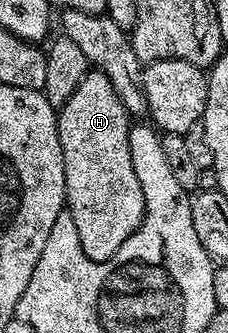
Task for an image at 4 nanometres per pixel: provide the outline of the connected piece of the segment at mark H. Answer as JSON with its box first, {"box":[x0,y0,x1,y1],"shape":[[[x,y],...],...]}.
{"box":[56,71,144,261],"shape":[[[89,71],[78,83],[78,91],[59,109],[56,118],[58,135],[62,143],[64,156],[64,174],[66,175],[66,211],[72,216],[72,225],[78,227],[78,243],[91,261],[105,261],[134,235],[134,231],[144,218],[144,196],[142,183],[134,175],[134,163],[130,155],[130,115],[118,99],[110,79],[104,72]]]}

